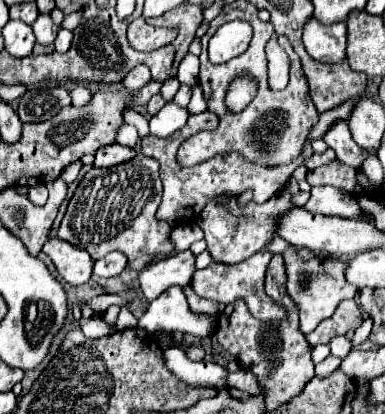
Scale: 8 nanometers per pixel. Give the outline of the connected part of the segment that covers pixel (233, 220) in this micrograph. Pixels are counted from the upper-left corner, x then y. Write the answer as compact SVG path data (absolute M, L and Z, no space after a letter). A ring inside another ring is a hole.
M282 189L280 193L276 193L264 205L256 205L254 201L250 201L244 209L240 209L236 205L236 199L232 197L218 197L210 201L200 215L200 227L206 235L210 255L218 263L240 263L250 255L254 255L256 251L266 249L266 245L276 237L276 225L280 215L288 213L290 209L294 209L294 205L290 201L288 189Z

